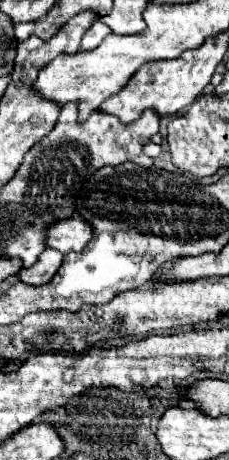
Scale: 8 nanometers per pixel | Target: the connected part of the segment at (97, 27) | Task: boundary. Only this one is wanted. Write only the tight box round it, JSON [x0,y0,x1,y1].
[80,19,110,49]

